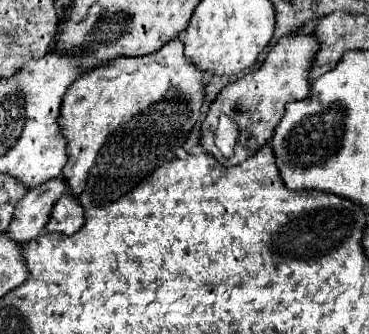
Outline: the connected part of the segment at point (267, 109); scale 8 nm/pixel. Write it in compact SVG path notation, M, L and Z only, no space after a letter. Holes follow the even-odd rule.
M312 33L286 35L268 51L260 69L256 69L256 71L240 77L238 81L226 85L218 93L218 97L212 101L212 105L206 113L206 119L202 121L202 127L200 127L202 149L206 153L214 155L216 161L220 161L222 165L230 167L230 165L238 165L238 163L246 161L260 147L264 147L272 139L276 123L280 121L280 117L284 117L284 105L288 101L300 101L308 95L308 91L310 91L308 71L312 67L312 57L316 51L318 51L318 41ZM220 115L234 119L238 125L238 139L234 145L234 155L230 159L222 157L222 153L214 145L214 129L218 125Z

